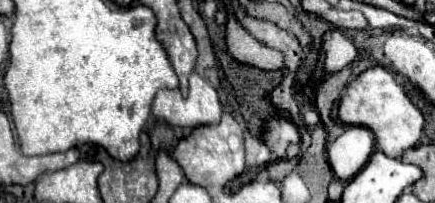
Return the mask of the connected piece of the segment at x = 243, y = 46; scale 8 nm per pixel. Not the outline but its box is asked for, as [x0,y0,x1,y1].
[226,16,284,70]

